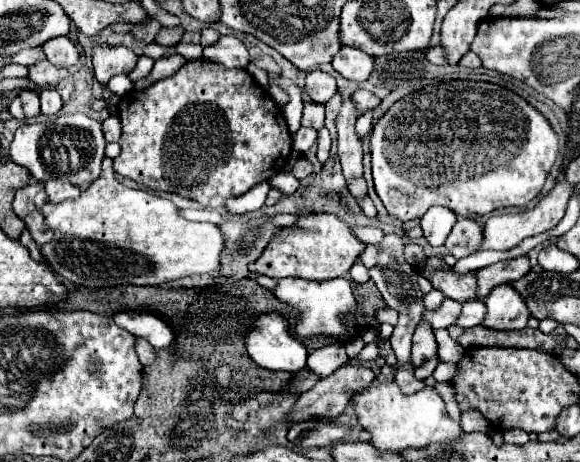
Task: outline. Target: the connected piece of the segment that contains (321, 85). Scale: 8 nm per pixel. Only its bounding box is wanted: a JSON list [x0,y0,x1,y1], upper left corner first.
[305,71,335,103]

